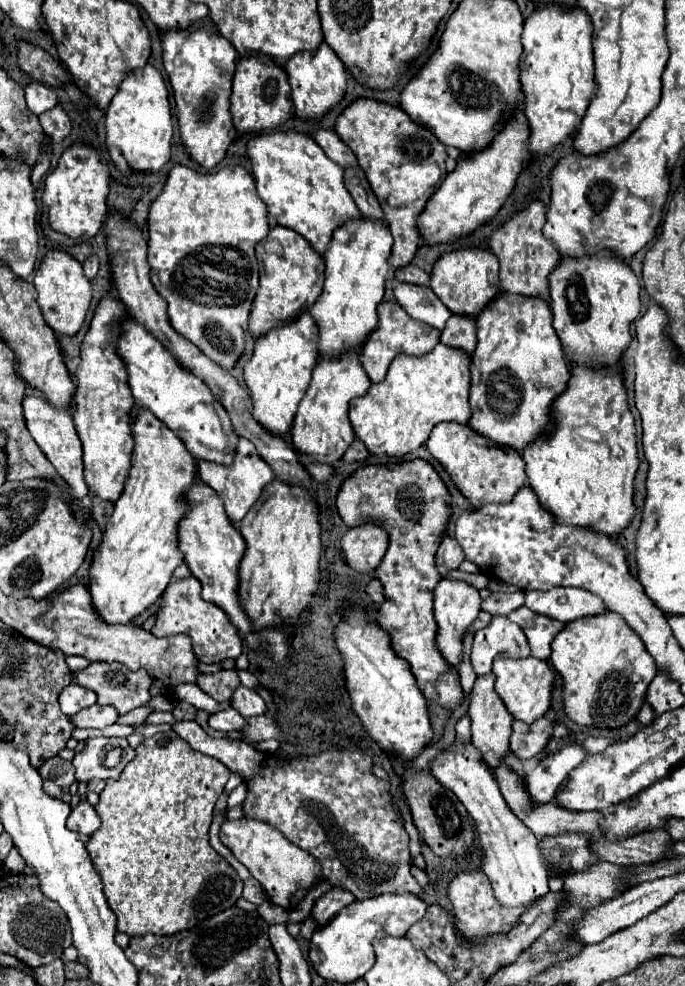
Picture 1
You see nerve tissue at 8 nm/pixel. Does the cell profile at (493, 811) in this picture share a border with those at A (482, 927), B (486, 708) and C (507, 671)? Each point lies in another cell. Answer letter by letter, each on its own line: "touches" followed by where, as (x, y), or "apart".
A: touches (496, 895)
B: touches (481, 755)
C: apart

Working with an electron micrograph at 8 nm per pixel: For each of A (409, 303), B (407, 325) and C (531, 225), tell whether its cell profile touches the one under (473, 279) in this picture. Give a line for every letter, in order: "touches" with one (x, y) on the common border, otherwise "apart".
A: touches (440, 299)
B: apart
C: touches (498, 265)

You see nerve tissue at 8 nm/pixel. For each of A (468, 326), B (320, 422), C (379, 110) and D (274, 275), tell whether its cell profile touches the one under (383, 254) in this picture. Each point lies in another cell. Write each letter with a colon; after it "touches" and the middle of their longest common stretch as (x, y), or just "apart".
A: apart
B: touches (340, 353)
C: touches (392, 244)
D: touches (324, 281)

